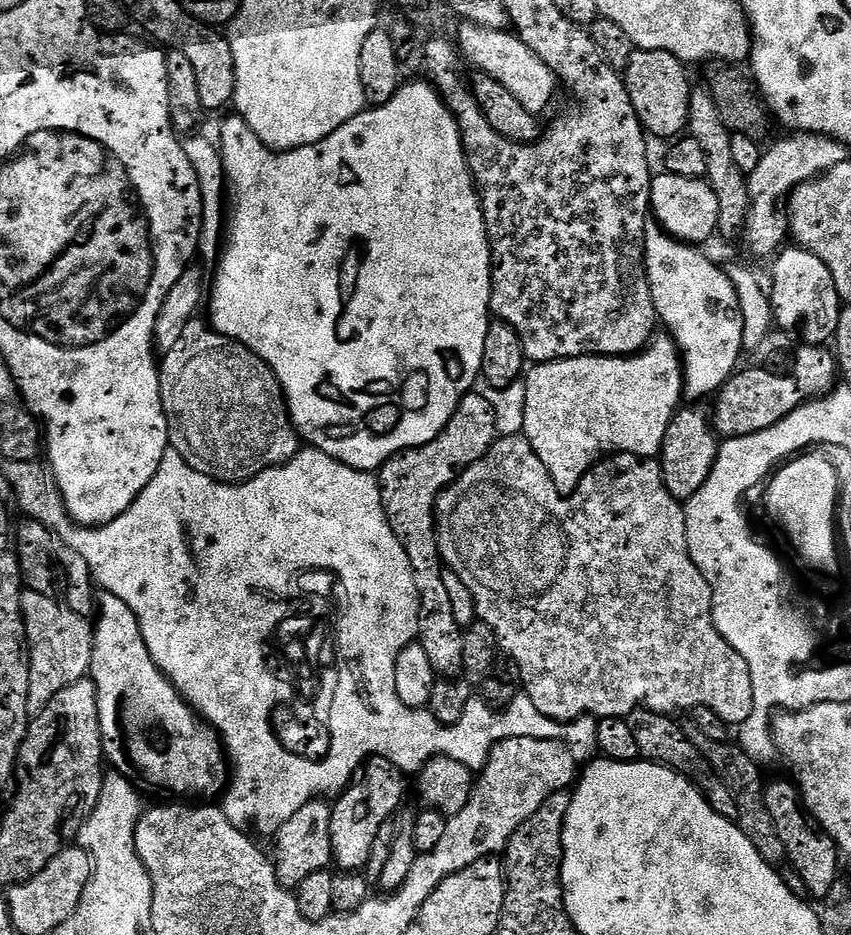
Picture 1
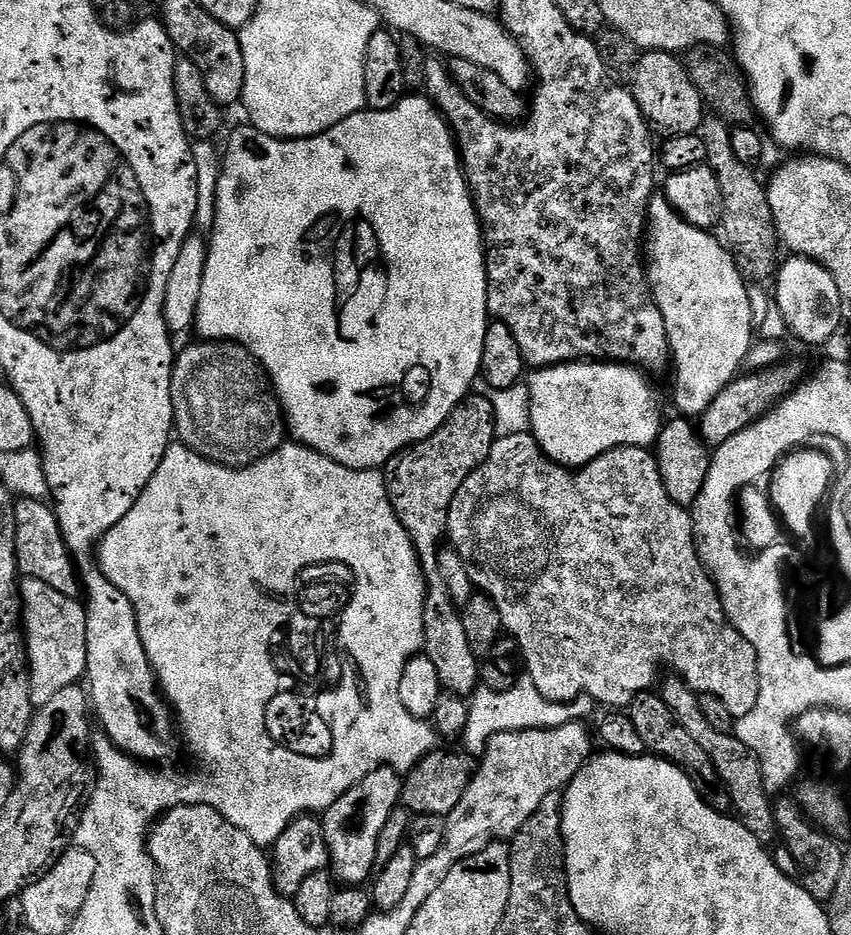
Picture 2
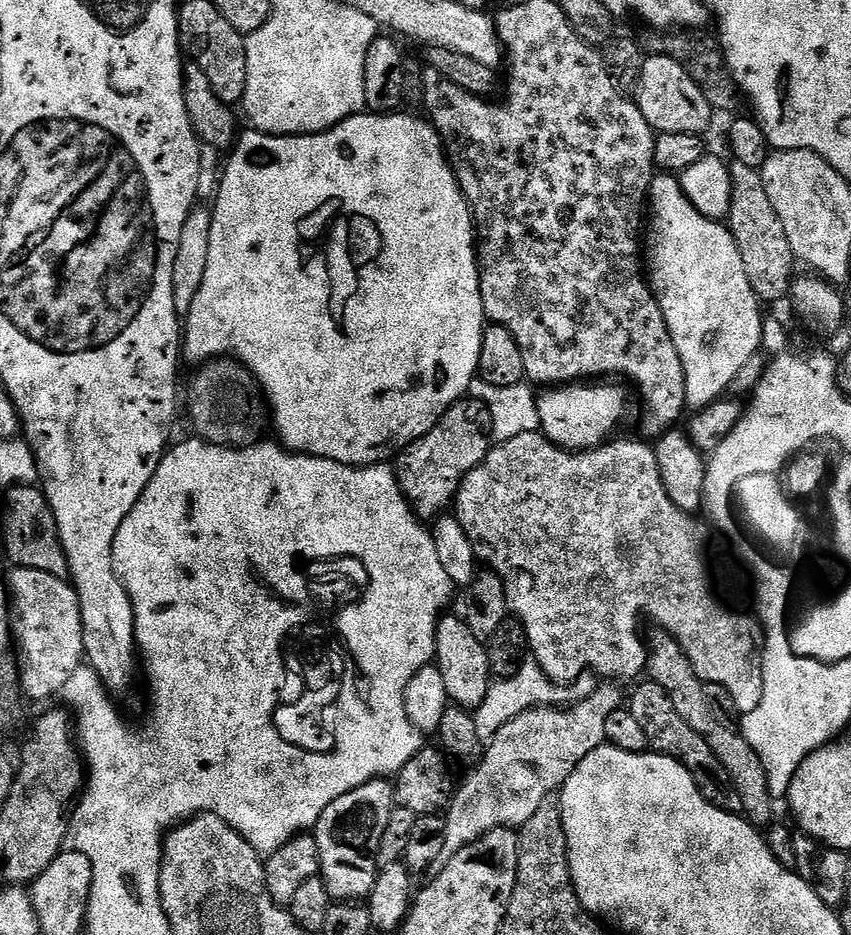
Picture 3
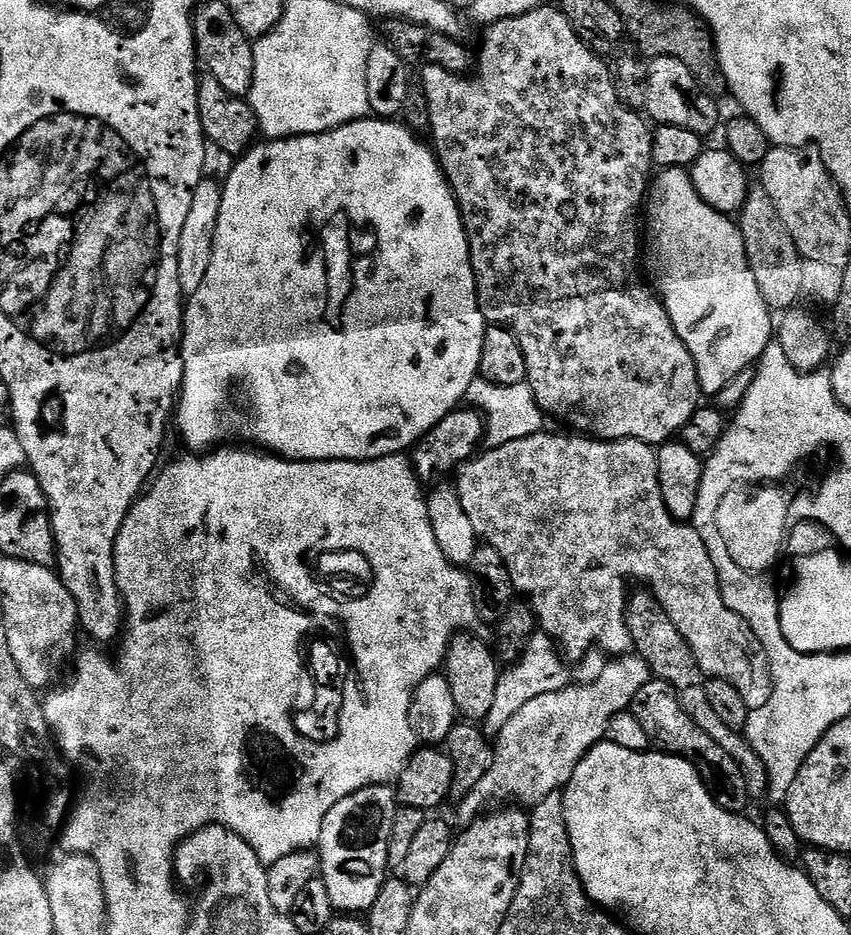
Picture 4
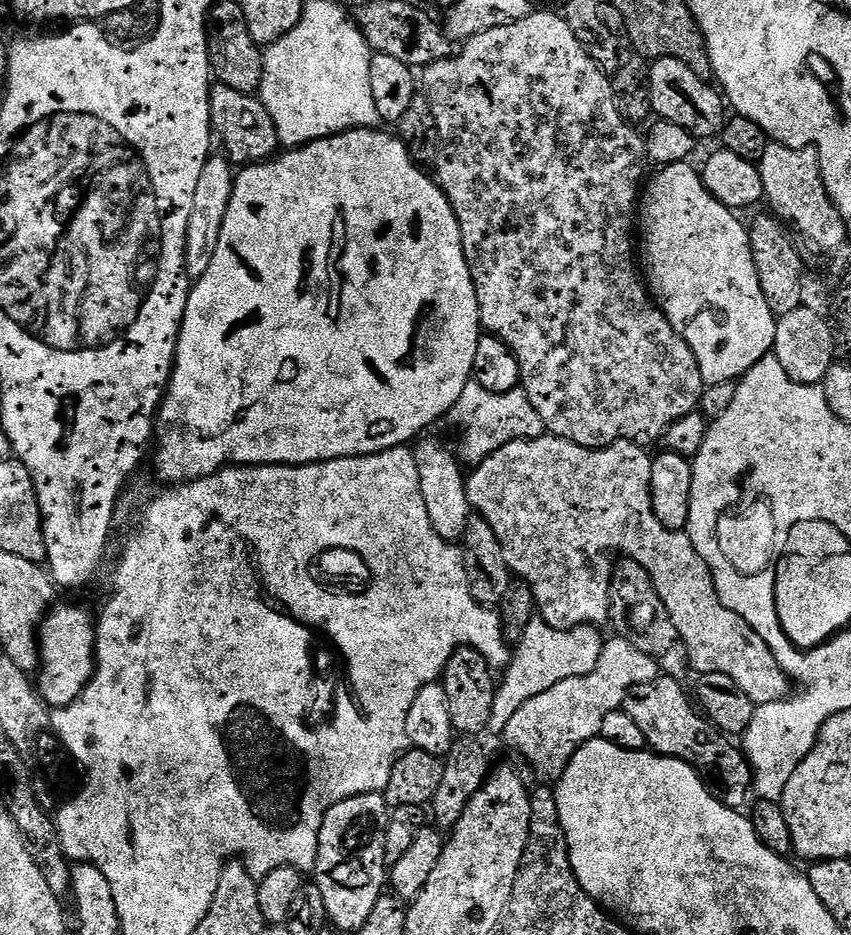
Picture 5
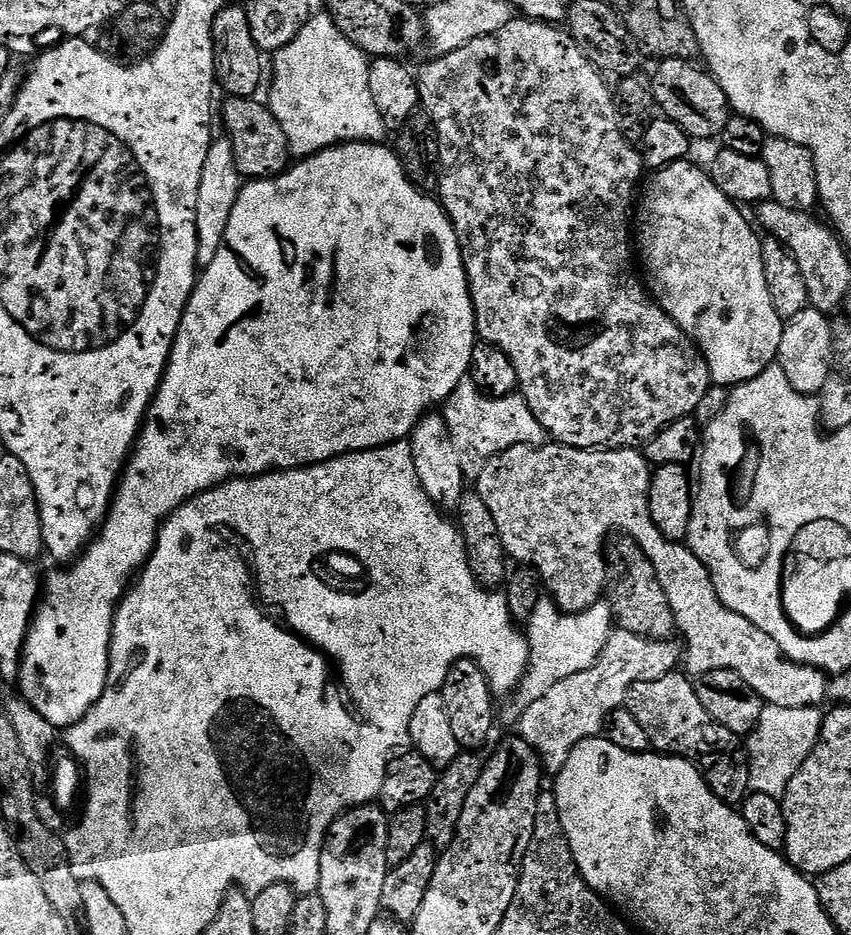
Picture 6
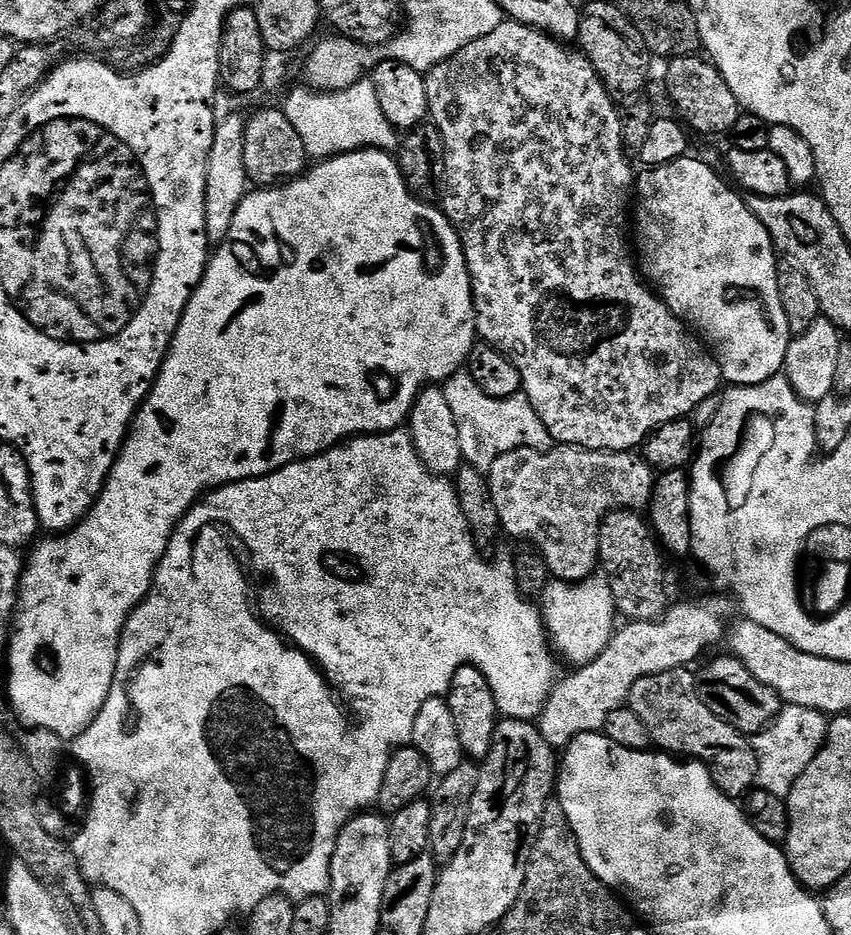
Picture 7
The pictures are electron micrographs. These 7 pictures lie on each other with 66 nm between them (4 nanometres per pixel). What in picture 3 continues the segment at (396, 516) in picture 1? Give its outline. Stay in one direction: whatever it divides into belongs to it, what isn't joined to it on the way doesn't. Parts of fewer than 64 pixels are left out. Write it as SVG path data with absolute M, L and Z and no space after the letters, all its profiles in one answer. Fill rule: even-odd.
M465 398L449 406L446 414L442 414L440 421L425 436L415 440L405 451L395 457L394 471L400 483L400 489L404 492L404 497L408 500L412 511L420 517L421 521L435 521L441 514L449 511L450 505L455 501L456 491L460 489L466 474L477 468L487 458L493 444L490 410L481 400ZM441 615L436 623L436 659L434 667L442 674L446 682L446 694L449 701L457 708L478 709L486 699L494 677L490 670L490 658L485 641L480 640L474 630L459 615Z

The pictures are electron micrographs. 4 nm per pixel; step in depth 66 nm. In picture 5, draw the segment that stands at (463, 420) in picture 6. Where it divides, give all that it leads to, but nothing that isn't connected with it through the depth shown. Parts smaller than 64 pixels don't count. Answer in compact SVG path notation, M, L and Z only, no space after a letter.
M469 382L462 390L454 409L454 417L460 423L460 448L458 456L465 465L475 466L490 458L502 446L515 440L533 440L545 435L546 429L538 410L530 402L528 393L523 390L494 394L475 382Z

